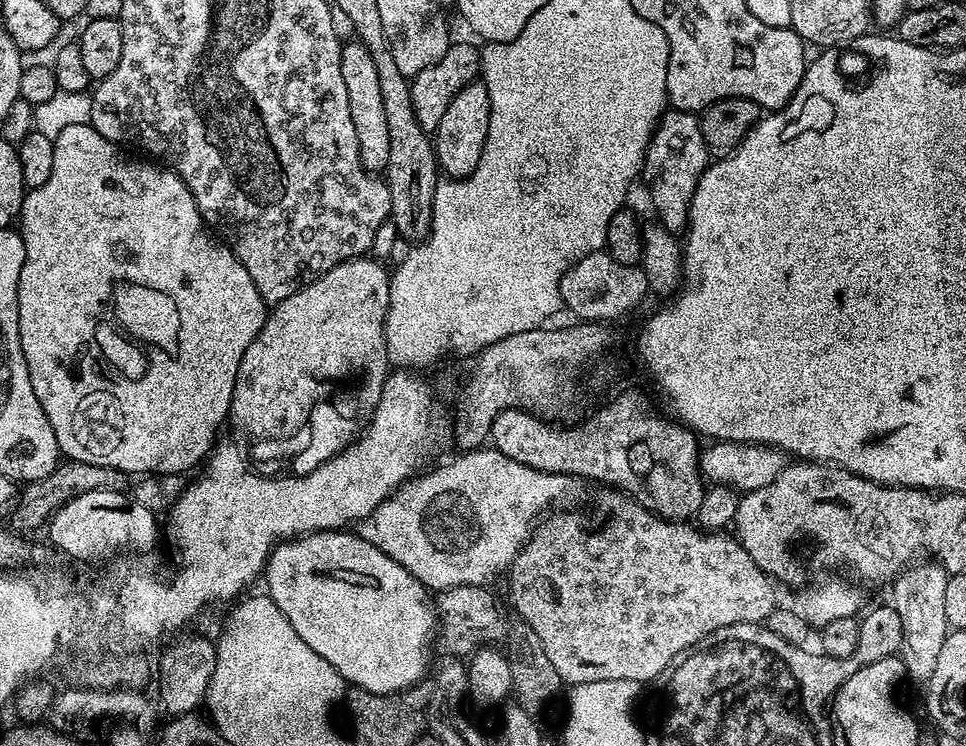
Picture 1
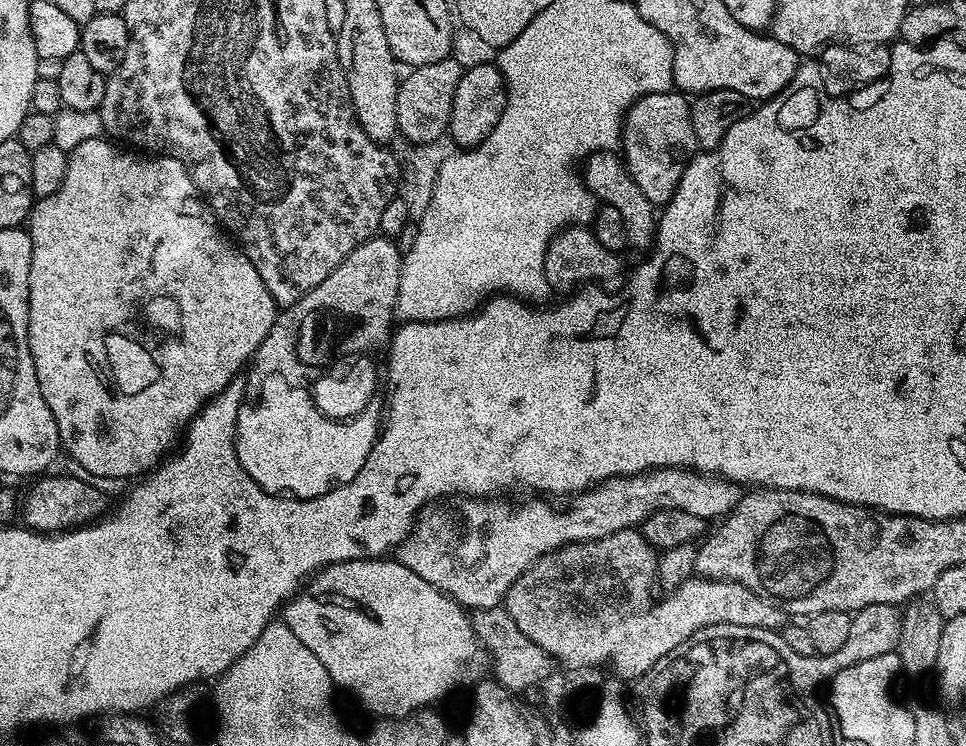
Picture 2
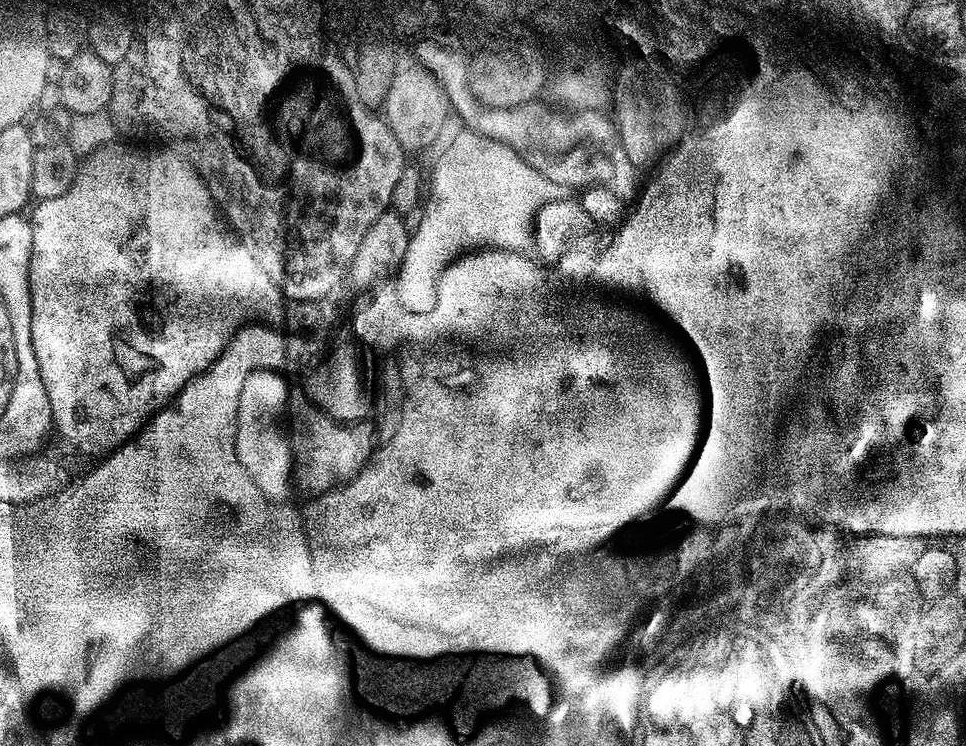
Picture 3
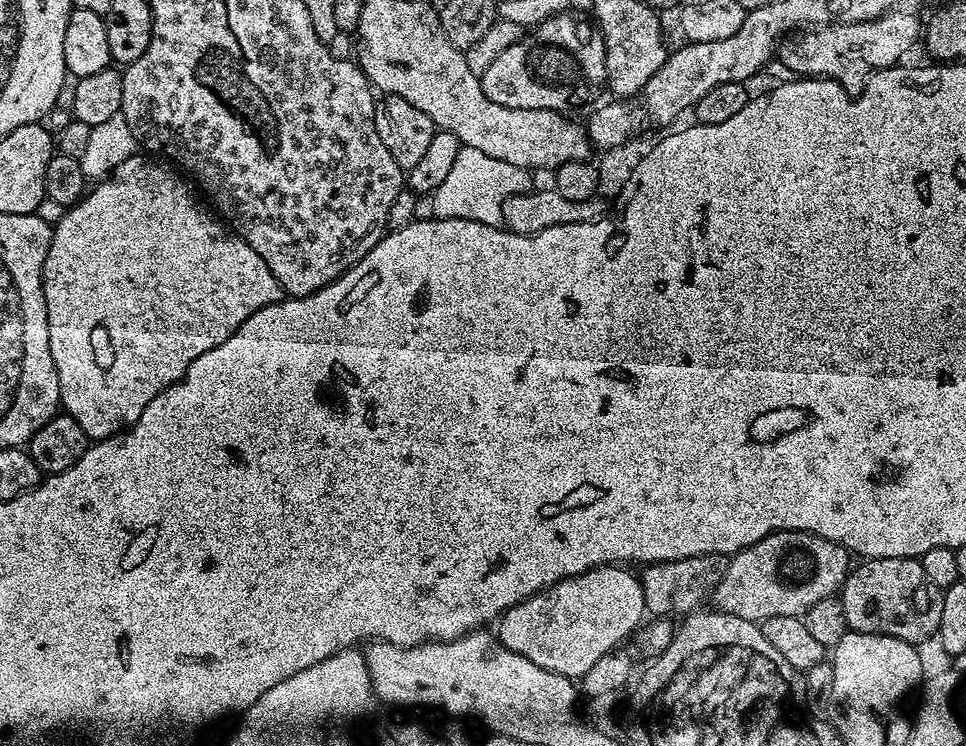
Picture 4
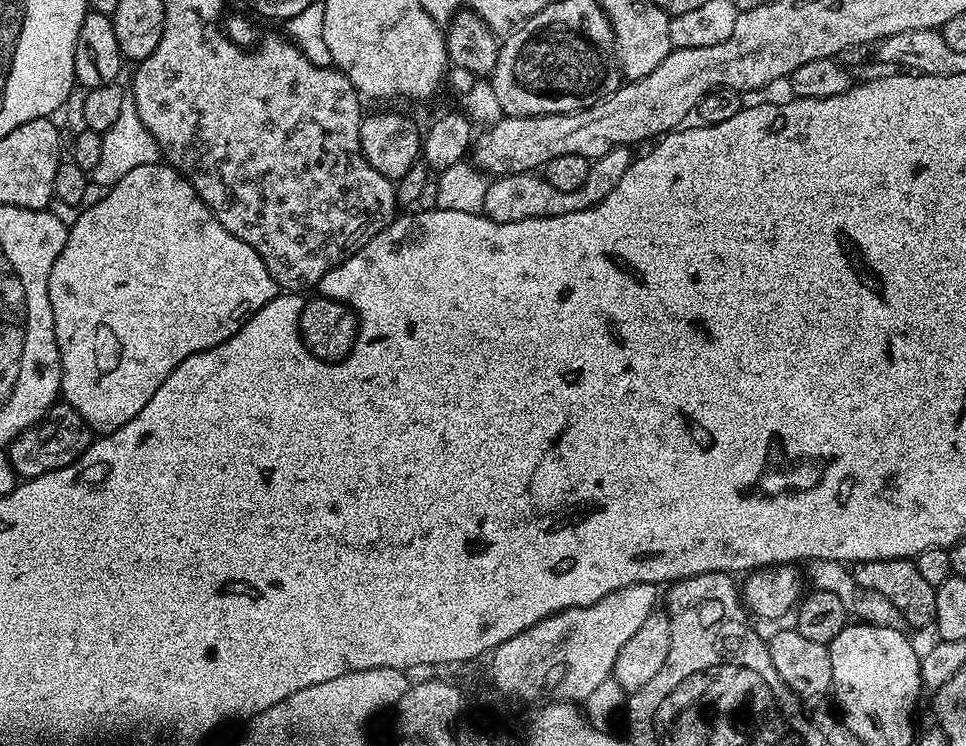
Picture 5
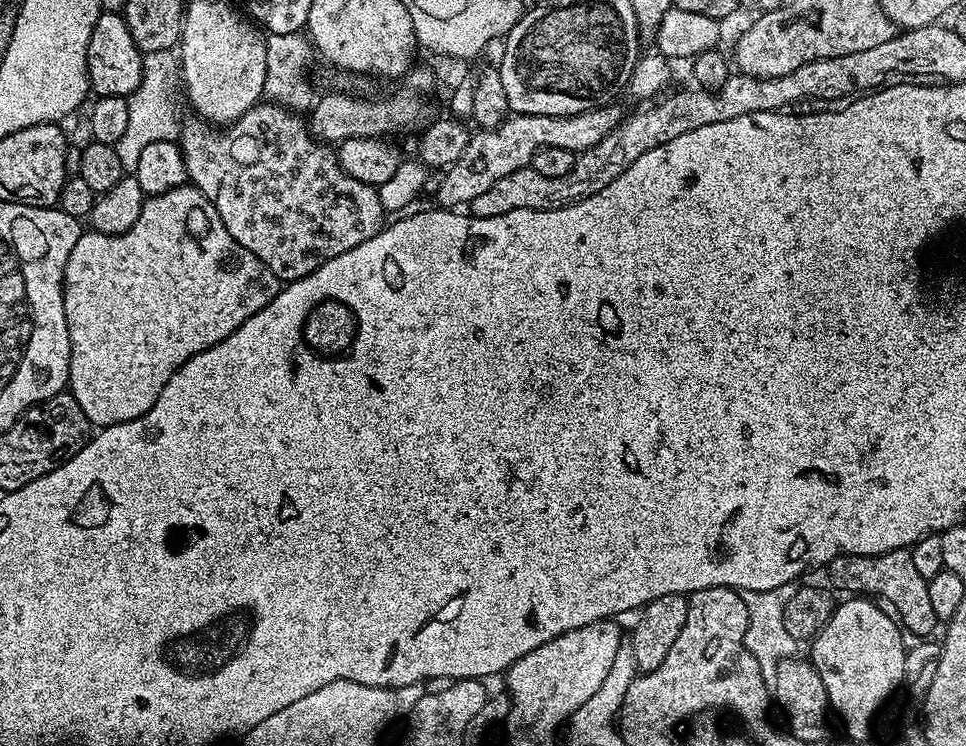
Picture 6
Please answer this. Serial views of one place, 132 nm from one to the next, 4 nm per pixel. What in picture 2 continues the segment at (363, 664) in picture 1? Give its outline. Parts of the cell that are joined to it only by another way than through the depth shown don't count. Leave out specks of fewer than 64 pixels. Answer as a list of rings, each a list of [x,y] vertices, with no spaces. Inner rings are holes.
[[[395,558],[343,560],[337,564],[327,564],[326,567],[319,569],[301,587],[300,591],[283,605],[282,622],[286,626],[290,626],[290,630],[294,630],[294,635],[298,637],[298,642],[302,642],[302,646],[306,646],[306,650],[310,650],[310,654],[314,654],[314,658],[318,658],[318,662],[322,662],[322,666],[326,666],[332,683],[337,689],[345,688],[346,691],[353,692],[370,711],[377,712],[375,715],[380,718],[403,718],[415,713],[417,710],[423,709],[420,708],[423,704],[432,704],[435,700],[450,695],[455,688],[460,688],[463,684],[468,684],[467,686],[479,684],[490,672],[490,657],[487,650],[480,644],[480,639],[474,634],[472,617],[464,605],[457,604],[445,592],[430,586],[430,582],[418,578],[418,574],[414,574],[414,570],[402,566],[400,561]]]

